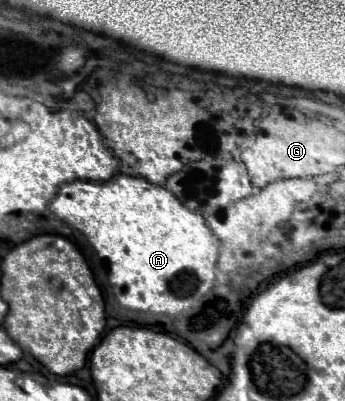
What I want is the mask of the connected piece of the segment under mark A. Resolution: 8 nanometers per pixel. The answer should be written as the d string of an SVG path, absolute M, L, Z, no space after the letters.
M116 175L104 183L72 181L62 183L50 209L56 217L86 235L96 253L108 263L108 281L120 305L146 313L178 315L204 297L216 281L220 239L210 231L200 213L182 205L174 193L134 175Z

